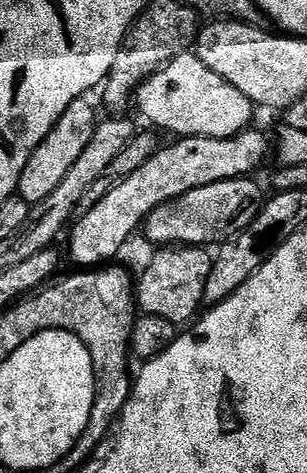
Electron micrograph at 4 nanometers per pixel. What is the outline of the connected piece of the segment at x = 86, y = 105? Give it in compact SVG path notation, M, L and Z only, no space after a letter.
M80 99L69 103L69 107L65 107L65 115L57 119L53 131L49 131L49 135L41 139L37 151L29 155L29 163L25 163L25 171L21 171L17 195L31 206L41 203L41 199L49 199L49 195L53 195L53 191L61 187L61 182L65 180L65 175L69 175L73 163L77 163L79 156L84 153L89 139L93 139L97 116L95 117L95 109L89 102L90 100Z

